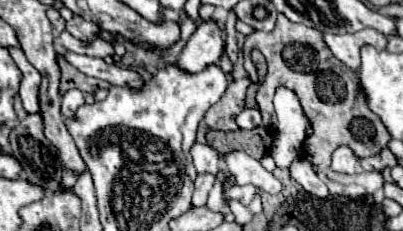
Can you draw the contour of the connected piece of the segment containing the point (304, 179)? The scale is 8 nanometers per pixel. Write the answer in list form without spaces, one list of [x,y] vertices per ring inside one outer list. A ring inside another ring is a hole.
[[[296,157],[292,161],[292,165],[288,167],[288,173],[290,177],[300,183],[310,195],[316,195],[316,197],[328,197],[328,187],[324,185],[324,181],[316,175],[316,171],[312,169],[312,165],[304,159],[304,157]]]

